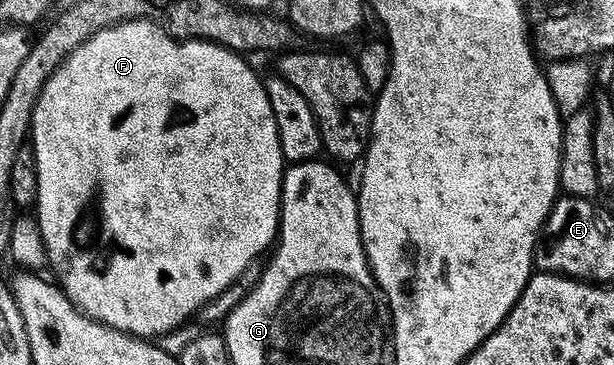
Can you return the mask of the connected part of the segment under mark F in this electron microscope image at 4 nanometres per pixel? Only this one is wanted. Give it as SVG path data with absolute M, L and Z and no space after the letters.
M126 21L93 35L84 45L77 47L77 51L73 51L73 55L69 55L67 62L51 76L49 83L45 83L37 107L33 111L29 138L29 143L34 147L35 158L37 159L37 183L39 184L39 200L37 202L39 213L37 212L37 220L40 233L44 239L44 247L47 249L49 269L56 273L54 276L57 278L57 284L62 289L63 294L85 316L92 317L94 321L99 321L102 325L108 325L122 333L132 333L133 336L144 339L156 339L163 333L173 332L188 319L194 318L202 305L209 303L209 299L213 299L213 295L221 295L221 291L225 291L225 287L229 287L229 283L233 283L237 279L237 275L241 275L241 271L245 271L245 267L252 265L263 252L266 254L272 248L279 232L279 201L283 197L285 162L279 136L277 135L277 119L273 119L273 107L269 107L269 95L267 94L264 78L262 76L259 78L239 57L242 56L238 52L225 49L222 45L215 45L212 41L176 41L175 38L170 37L165 30L153 24L152 21Z

